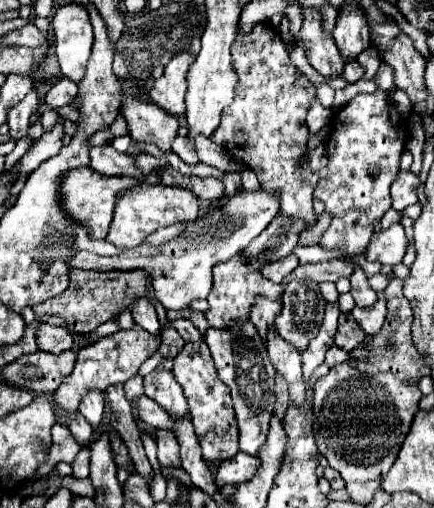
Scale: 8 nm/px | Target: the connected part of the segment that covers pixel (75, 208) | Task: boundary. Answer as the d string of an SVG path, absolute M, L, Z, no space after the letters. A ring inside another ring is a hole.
M85 166L85 168L77 168L75 172L69 172L63 180L61 180L61 192L63 192L63 208L65 212L75 218L79 224L87 226L91 230L91 238L95 240L103 240L109 232L109 224L113 220L113 210L115 210L115 200L127 190L133 188L137 182L137 178L129 178L129 176L105 176L95 172L93 168Z

